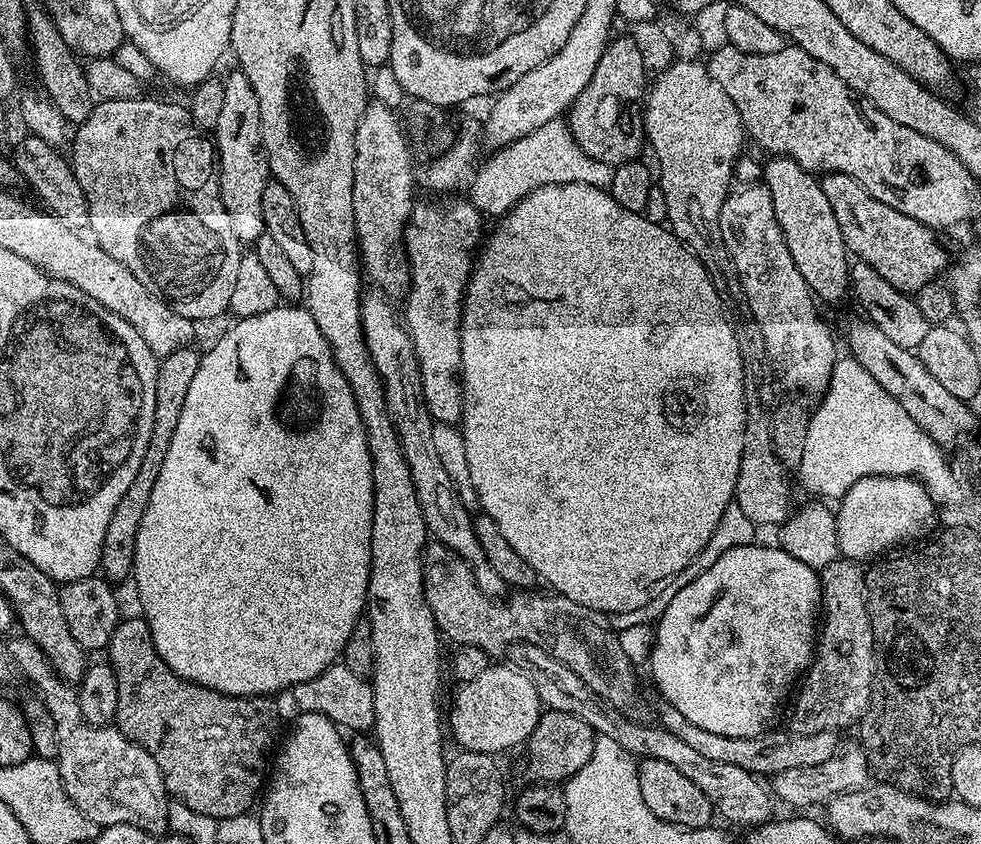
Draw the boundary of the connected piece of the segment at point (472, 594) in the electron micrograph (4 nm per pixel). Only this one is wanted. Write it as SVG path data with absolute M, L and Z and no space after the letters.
M437 542L429 543L424 549L424 593L441 637L448 639L449 636L453 645L478 646L489 658L503 657L514 644L533 644L574 670L574 674L578 674L578 678L582 678L582 682L586 682L586 686L590 686L590 690L594 690L594 694L601 700L608 701L617 710L628 710L636 700L637 669L634 661L622 654L617 629L612 629L612 624L608 621L611 619L598 610L590 610L578 606L578 602L570 602L570 598L544 592L516 592L512 600L508 601L490 597L475 584L471 566L454 550Z

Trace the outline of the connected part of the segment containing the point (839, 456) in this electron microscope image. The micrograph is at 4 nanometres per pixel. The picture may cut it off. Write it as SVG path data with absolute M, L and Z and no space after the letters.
M837 359L828 389L819 399L811 418L808 445L802 453L798 472L801 486L813 492L816 495L813 497L839 501L856 482L867 476L910 476L934 489L944 489L949 483L948 471L953 465L944 457L945 449L934 443L930 434L924 432L918 422L898 406L895 398L886 394L886 390L882 390L882 386L878 386L878 382L854 359Z

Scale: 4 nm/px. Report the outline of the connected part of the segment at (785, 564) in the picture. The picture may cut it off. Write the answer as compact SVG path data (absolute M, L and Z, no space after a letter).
M752 543L742 546L734 546L734 550L726 550L722 558L718 558L714 566L710 566L705 573L698 574L684 587L675 599L671 599L666 610L656 621L656 644L652 648L650 669L652 668L652 680L656 688L661 692L663 703L674 706L682 718L694 722L694 726L702 726L702 730L711 730L713 734L730 734L730 738L750 738L761 736L773 727L772 719L780 708L780 703L793 691L794 685L801 679L798 669L804 670L804 659L808 649L808 639L812 637L812 612L816 612L817 603L822 599L822 589L817 569L806 566L806 562L798 562L790 554L786 554L783 548L759 548L759 543Z

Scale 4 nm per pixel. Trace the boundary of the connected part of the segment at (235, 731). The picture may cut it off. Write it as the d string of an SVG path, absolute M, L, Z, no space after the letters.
M140 614L129 620L128 617L121 619L110 638L106 655L107 663L114 670L114 678L118 678L115 727L123 736L142 746L142 750L146 750L154 762L158 762L158 770L162 770L169 797L217 822L245 815L251 809L248 807L257 803L265 787L270 757L278 744L276 731L280 728L280 712L276 709L275 699L267 696L227 696L184 680L170 670L170 666L166 666L154 646L148 622Z

